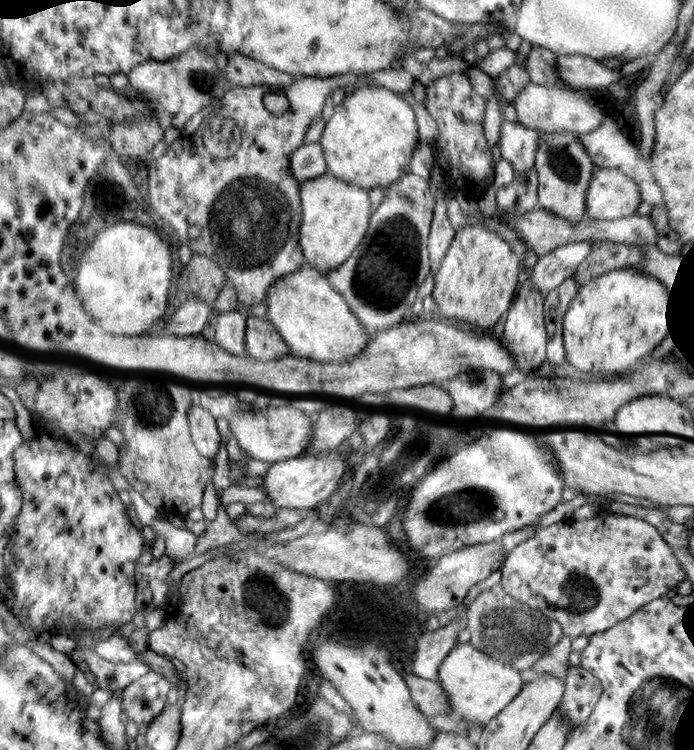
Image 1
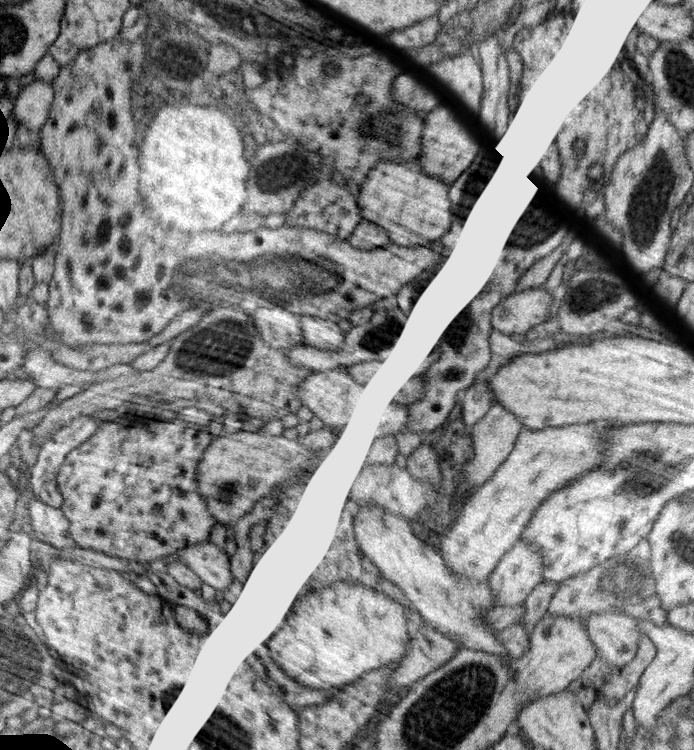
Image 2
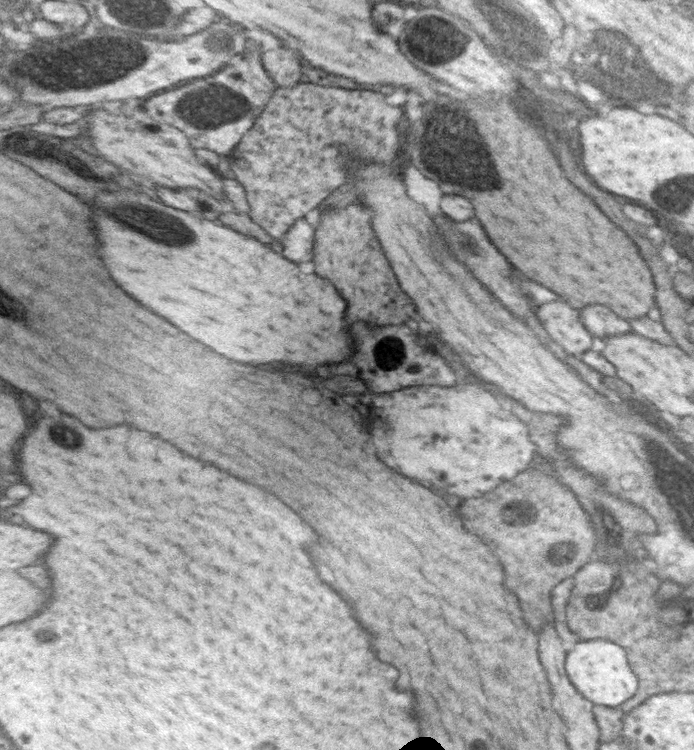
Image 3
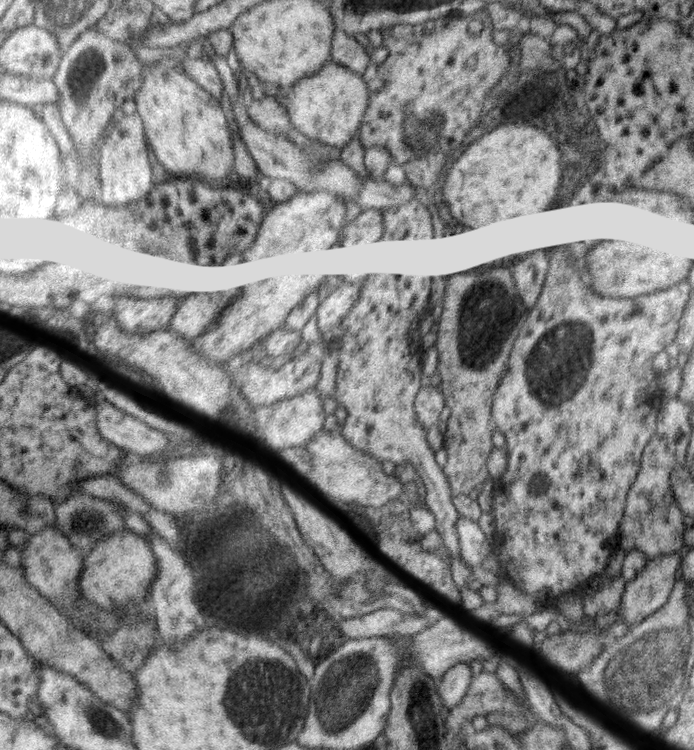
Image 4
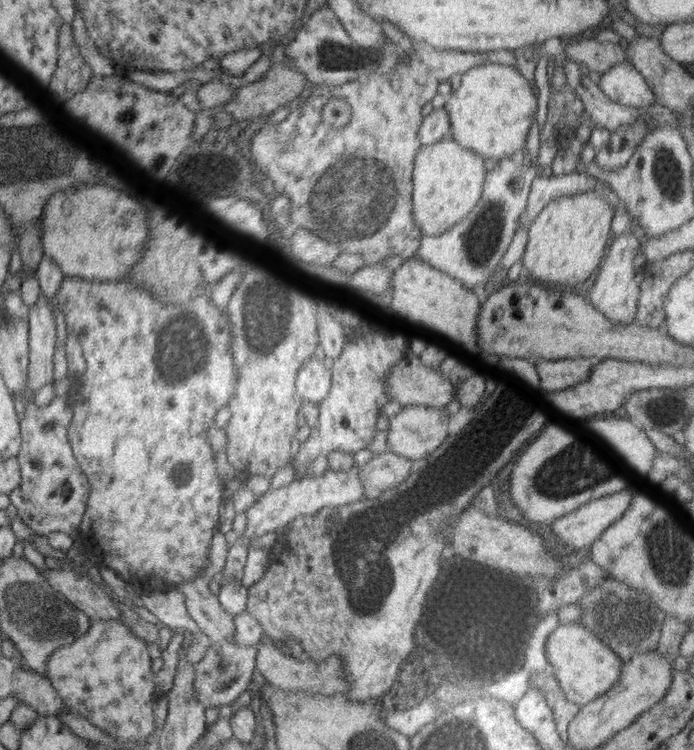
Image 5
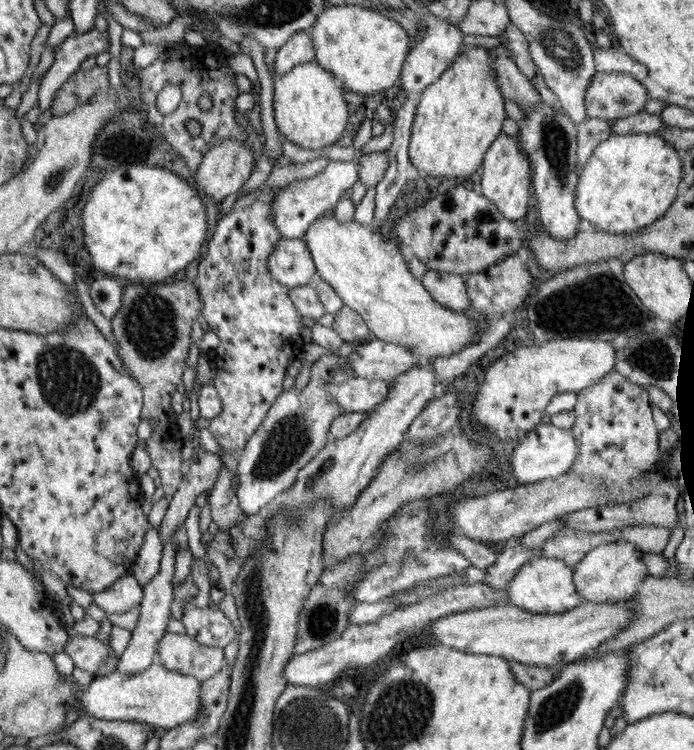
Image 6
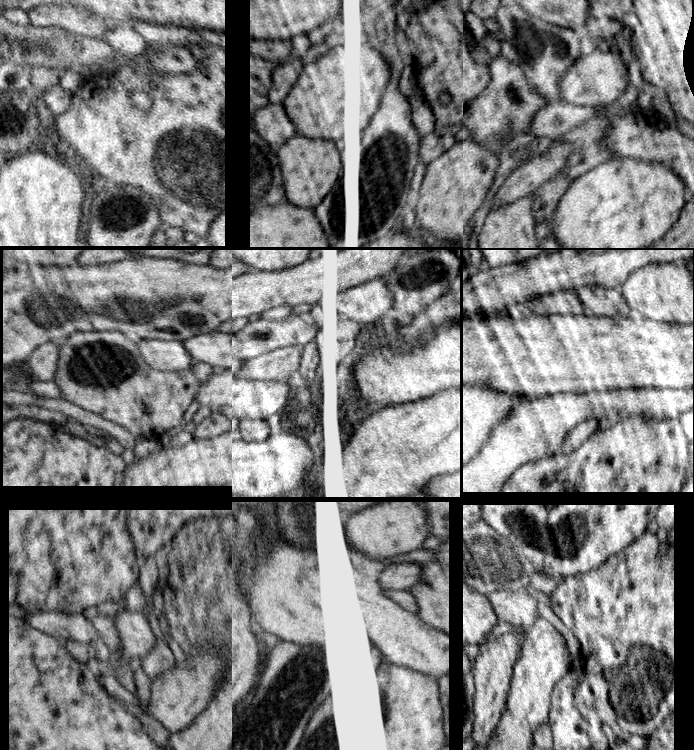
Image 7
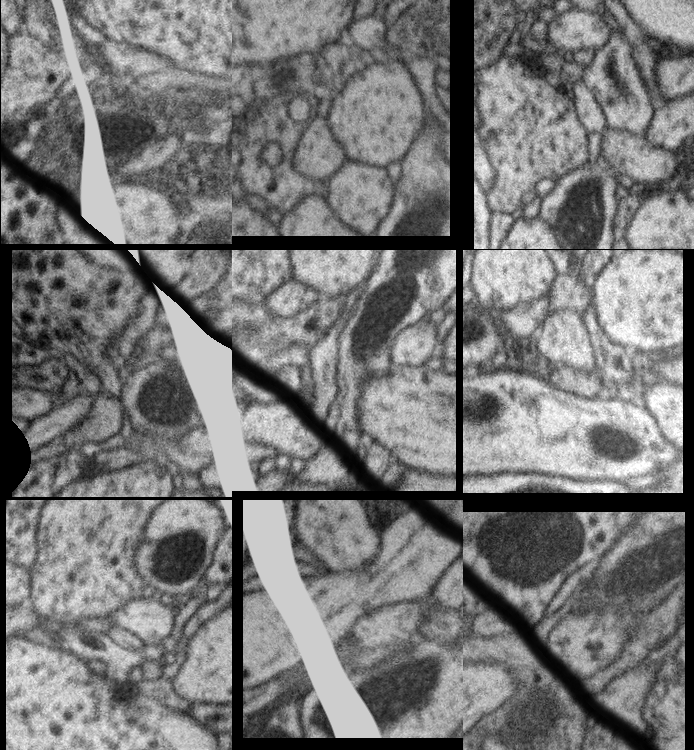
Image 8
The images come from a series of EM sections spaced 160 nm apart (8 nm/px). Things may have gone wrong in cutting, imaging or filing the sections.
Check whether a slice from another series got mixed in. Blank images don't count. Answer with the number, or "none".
3

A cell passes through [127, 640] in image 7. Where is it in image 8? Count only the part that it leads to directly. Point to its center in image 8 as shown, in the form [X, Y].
[152, 620]

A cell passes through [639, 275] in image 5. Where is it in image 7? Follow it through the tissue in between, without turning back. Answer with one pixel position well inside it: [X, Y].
[506, 240]

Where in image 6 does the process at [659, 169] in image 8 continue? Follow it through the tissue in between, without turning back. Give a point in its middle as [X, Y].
[613, 96]

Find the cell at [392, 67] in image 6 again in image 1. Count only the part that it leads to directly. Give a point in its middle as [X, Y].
[370, 138]

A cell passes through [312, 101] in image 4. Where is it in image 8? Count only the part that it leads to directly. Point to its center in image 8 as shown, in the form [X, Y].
[362, 195]

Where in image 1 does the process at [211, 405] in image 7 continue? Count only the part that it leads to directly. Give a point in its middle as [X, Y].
[303, 483]

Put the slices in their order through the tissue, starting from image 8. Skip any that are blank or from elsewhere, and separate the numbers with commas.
8, 2, 7, 1, 5, 4, 6

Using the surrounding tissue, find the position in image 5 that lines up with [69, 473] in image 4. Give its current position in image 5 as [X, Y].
[674, 566]

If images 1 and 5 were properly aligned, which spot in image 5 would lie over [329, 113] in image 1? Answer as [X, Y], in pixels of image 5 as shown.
[440, 87]

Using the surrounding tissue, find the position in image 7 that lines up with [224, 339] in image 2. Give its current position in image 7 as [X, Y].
[91, 362]

